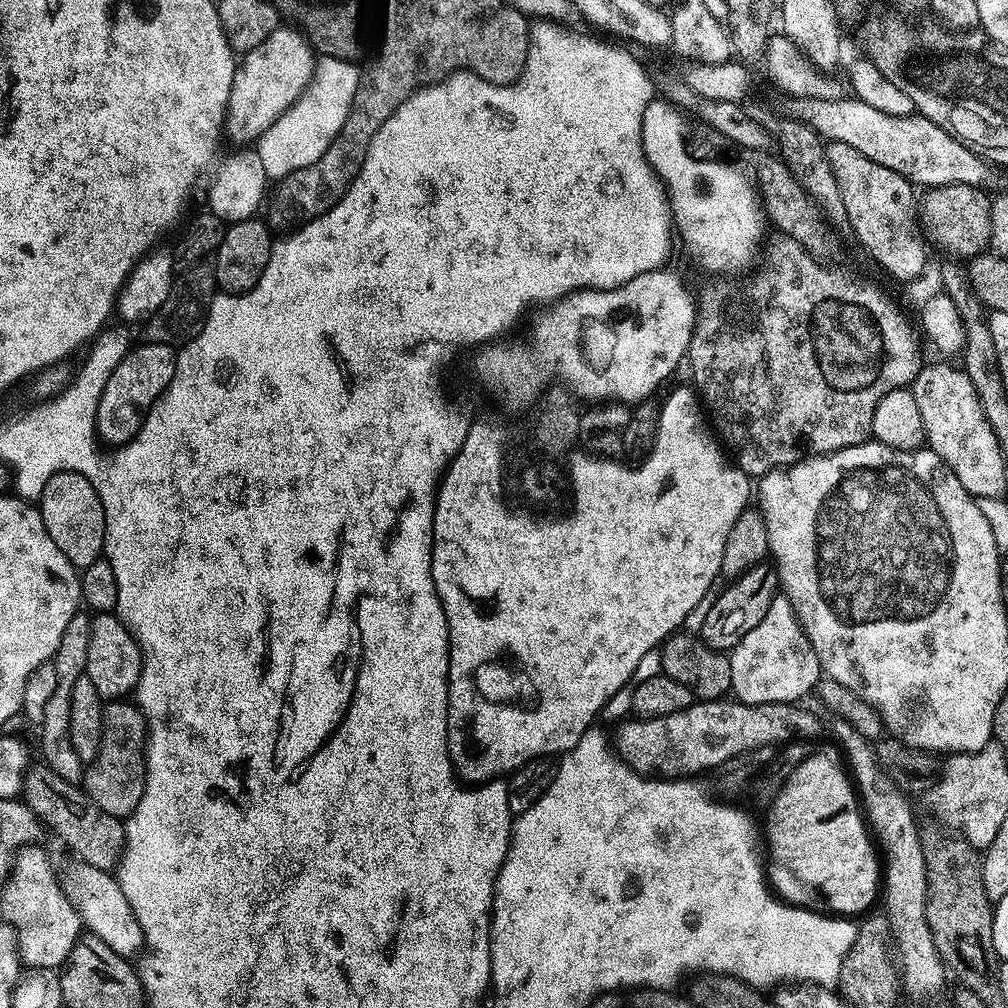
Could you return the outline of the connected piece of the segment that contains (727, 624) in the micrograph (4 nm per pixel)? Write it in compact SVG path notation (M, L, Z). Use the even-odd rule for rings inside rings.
M761 562L746 569L729 584L732 585L725 592L715 593L716 601L712 605L707 605L708 613L698 629L700 639L711 648L731 650L738 646L744 635L754 630L754 626L758 626L762 618L766 618L766 610L770 610L770 602L777 596L782 580L777 576L776 569L771 563Z

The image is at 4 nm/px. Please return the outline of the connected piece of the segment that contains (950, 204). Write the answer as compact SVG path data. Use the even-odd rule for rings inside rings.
M944 185L928 188L922 196L922 224L927 235L937 240L948 252L956 256L975 258L991 242L991 208L993 201L979 187L970 185Z

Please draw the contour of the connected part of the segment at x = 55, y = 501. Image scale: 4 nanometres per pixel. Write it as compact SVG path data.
M62 471L47 480L38 501L46 532L58 550L77 570L89 568L101 559L105 540L105 510L88 479L74 471Z

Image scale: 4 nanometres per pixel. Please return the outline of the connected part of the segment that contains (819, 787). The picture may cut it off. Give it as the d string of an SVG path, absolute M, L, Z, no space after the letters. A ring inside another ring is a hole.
M815 750L799 767L790 774L781 794L774 800L772 808L767 809L768 848L772 856L784 868L789 868L798 879L824 895L833 913L844 918L855 917L855 912L864 914L872 903L877 903L877 889L882 884L882 864L874 847L873 837L866 827L858 793L842 763L839 751L822 752Z

